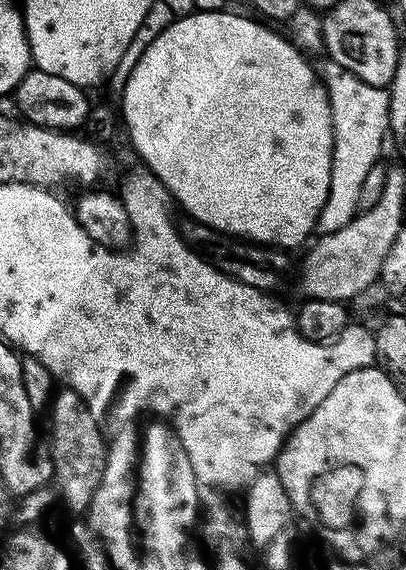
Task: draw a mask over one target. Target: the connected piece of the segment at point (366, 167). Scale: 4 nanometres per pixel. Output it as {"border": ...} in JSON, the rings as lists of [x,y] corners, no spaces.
{"border":[[[331,59],[324,60],[320,66],[320,77],[328,92],[331,104],[332,121],[332,155],[330,173],[330,191],[326,203],[320,212],[318,229],[321,234],[338,231],[353,220],[358,210],[360,186],[365,176],[379,157],[384,139],[388,137],[389,95],[387,88],[374,87],[358,79],[352,72],[346,71]]]}

